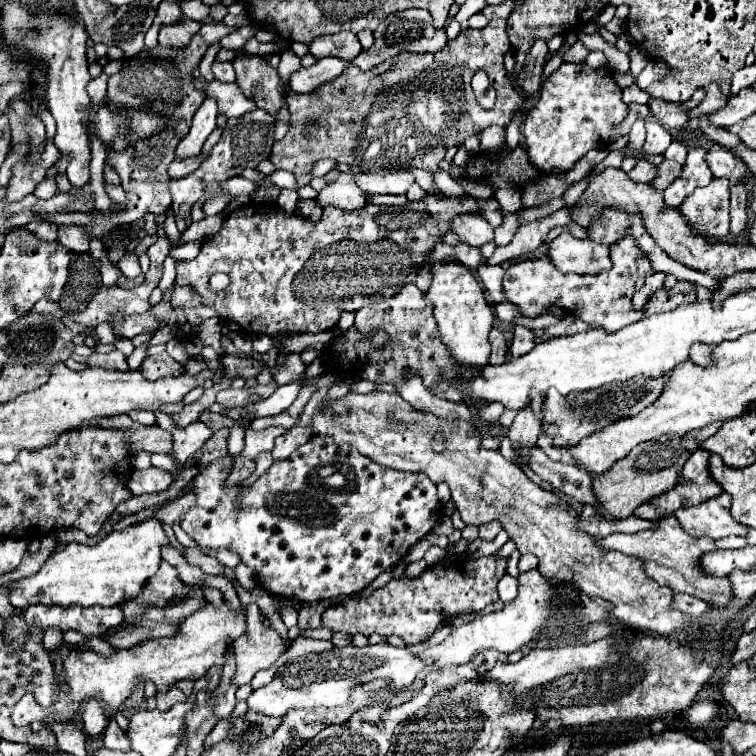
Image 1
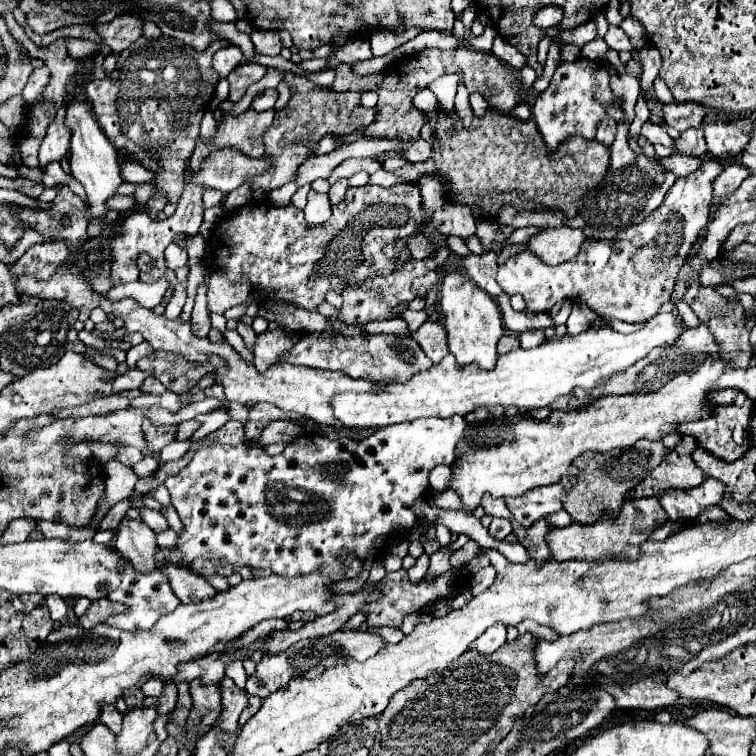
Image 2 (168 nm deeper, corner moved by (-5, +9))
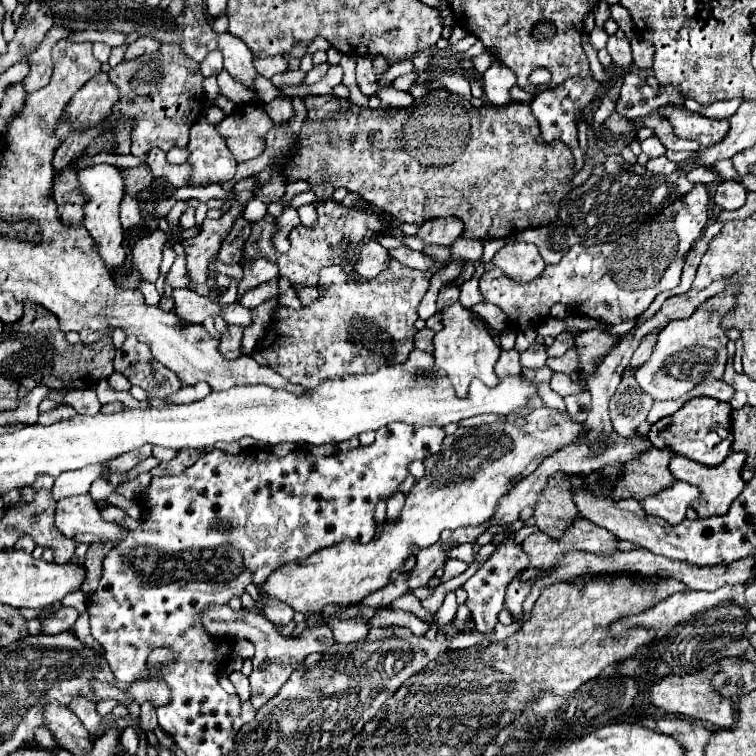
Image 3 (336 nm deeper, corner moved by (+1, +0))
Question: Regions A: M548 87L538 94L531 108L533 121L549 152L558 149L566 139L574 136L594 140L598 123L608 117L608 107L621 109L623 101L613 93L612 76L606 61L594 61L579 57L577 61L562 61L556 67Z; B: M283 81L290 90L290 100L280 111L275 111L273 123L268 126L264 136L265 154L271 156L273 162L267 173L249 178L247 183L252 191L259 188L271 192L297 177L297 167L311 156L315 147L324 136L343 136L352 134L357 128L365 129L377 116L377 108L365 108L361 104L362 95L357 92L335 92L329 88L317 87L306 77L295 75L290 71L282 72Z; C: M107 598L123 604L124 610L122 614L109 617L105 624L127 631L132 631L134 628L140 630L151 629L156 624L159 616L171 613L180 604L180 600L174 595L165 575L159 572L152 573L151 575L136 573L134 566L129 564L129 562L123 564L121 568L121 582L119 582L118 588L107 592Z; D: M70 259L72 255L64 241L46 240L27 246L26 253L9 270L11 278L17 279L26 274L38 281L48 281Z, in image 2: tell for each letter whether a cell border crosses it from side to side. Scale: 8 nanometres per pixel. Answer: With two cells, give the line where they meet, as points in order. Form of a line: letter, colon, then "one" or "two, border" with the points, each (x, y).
A: one
B: one
C: one
D: one

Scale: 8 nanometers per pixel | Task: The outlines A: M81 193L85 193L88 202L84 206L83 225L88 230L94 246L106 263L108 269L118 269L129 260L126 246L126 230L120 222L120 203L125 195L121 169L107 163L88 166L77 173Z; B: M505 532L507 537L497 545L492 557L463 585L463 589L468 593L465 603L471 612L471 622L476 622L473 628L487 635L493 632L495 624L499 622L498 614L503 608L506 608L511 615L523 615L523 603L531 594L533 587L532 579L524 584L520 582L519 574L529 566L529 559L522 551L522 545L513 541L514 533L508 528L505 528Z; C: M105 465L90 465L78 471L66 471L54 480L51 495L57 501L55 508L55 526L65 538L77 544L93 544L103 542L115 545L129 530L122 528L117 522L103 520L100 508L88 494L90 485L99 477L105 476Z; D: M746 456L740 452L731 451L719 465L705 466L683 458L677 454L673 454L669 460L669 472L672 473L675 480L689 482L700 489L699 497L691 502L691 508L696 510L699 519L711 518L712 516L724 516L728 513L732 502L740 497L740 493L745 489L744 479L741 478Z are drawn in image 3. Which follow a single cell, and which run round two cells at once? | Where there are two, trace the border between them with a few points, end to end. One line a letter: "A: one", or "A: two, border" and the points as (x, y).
A: one
B: two, border (518, 576), (506, 587), (504, 592), (505, 607)
C: two, border (87, 493), (61, 497), (57, 501)
D: one

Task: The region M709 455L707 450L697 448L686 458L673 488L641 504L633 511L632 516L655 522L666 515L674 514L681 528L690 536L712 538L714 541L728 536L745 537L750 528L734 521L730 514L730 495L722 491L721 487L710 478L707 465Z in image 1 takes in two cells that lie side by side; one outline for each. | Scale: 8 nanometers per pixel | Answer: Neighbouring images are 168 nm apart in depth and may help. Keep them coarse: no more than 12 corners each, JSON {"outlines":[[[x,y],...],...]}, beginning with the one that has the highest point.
{"outlines":[[[710,453],[686,458],[673,488],[641,504],[632,516],[655,522],[678,508],[716,498]],[[724,491],[674,513],[690,536],[745,537]]]}

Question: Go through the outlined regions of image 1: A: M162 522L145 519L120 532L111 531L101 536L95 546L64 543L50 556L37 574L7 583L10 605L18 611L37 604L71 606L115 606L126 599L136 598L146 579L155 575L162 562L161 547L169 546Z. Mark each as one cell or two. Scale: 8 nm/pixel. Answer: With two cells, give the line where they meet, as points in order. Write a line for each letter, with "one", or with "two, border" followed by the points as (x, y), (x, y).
A: one

